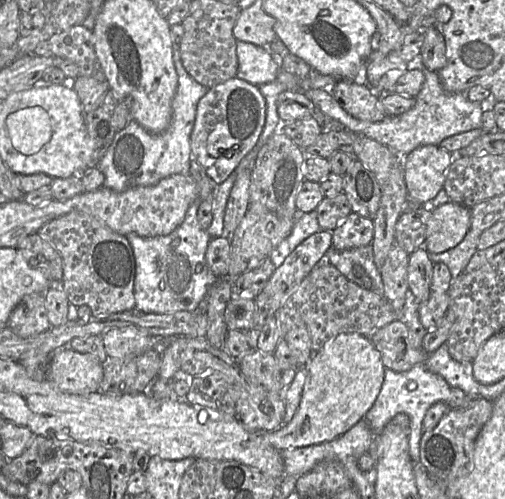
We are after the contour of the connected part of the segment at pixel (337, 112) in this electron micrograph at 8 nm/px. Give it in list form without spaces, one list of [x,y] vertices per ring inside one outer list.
[[[420,54],[415,56],[410,62],[407,63],[407,69],[420,69],[425,76],[425,80],[420,92],[415,97],[415,104],[408,111],[394,116],[386,116],[383,120],[379,122],[369,122],[365,120],[357,119],[350,114],[348,114],[335,100],[331,94],[331,99],[335,107],[330,107],[328,113],[325,113],[330,119],[340,122],[345,128],[349,129],[356,134],[362,134],[369,137],[380,144],[388,147],[398,158],[400,162],[404,164],[404,158],[407,154],[412,152],[419,146],[422,145],[439,145],[444,139],[459,134],[467,132],[473,129],[478,129],[482,127],[482,114],[483,108],[480,102],[471,102],[466,97],[465,93],[451,93],[442,87],[438,72],[430,71],[425,68]]]

